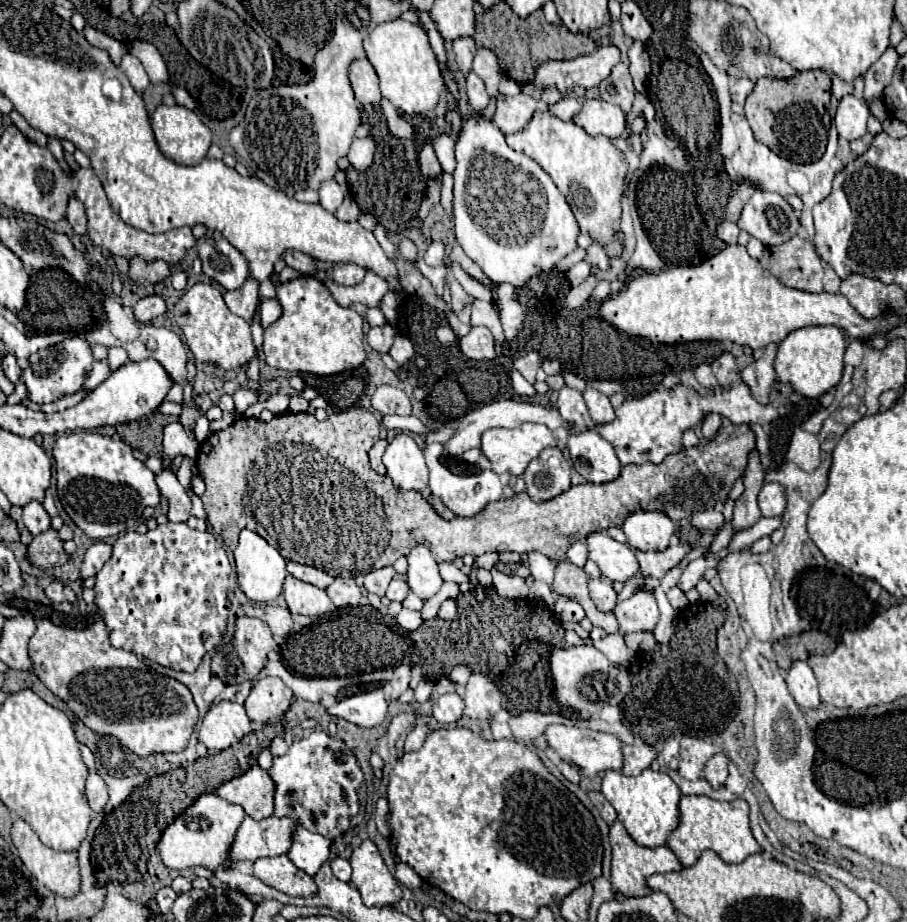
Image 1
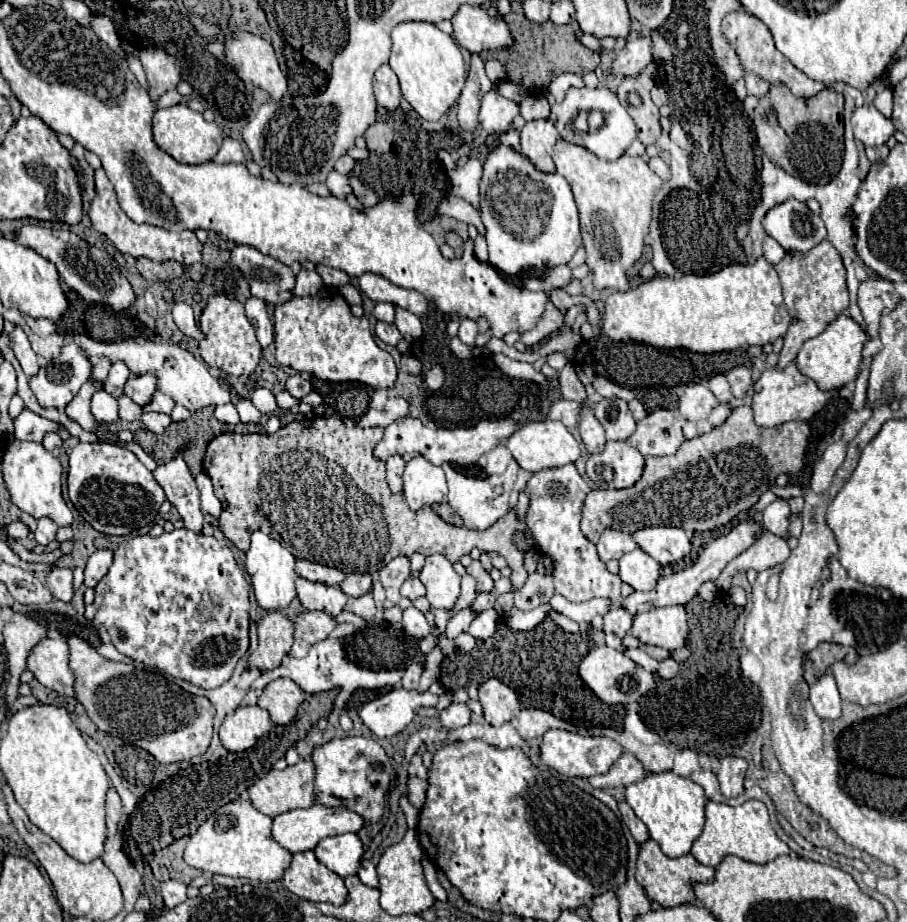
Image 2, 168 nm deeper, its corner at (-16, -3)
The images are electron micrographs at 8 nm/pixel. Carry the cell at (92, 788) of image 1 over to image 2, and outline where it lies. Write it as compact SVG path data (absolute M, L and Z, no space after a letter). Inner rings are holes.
M110 787L108 795L106 795L106 825L108 825L108 837L112 837L116 833L118 827L118 819L120 819L120 797L118 793Z

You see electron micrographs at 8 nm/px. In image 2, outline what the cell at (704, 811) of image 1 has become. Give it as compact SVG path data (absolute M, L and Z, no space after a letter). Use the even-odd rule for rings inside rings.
M708 801L706 823L702 835L692 845L692 855L708 867L718 867L726 855L736 855L752 863L768 863L778 855L790 853L790 847L774 833L768 817L768 809L762 801L746 801L738 807L726 803Z

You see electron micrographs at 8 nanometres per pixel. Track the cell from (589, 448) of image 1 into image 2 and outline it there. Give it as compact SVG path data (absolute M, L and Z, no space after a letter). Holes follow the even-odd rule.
M608 441L604 453L590 455L586 473L598 489L632 487L644 471L644 457L638 449L622 441Z

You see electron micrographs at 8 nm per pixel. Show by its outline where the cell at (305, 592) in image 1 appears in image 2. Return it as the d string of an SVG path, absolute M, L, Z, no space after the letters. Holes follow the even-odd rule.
M302 577L296 581L296 591L298 591L298 599L304 609L324 611L332 617L336 617L348 601L348 595L338 585L334 587L334 585L314 583Z

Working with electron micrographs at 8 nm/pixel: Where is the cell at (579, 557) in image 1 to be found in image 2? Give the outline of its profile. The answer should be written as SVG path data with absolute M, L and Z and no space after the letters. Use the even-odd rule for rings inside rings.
M606 529L600 537L600 541L596 543L596 549L598 549L602 561L610 561L610 559L620 559L624 553L636 549L636 543L628 533Z

